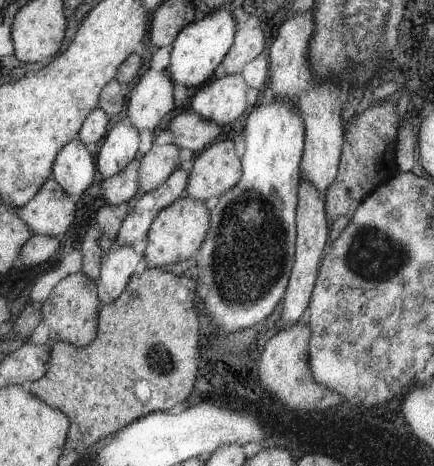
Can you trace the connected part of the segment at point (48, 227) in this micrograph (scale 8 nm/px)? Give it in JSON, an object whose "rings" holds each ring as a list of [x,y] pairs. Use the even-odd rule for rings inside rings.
{"rings":[[[53,178],[46,180],[41,190],[24,207],[16,209],[18,216],[36,234],[59,239],[60,234],[66,234],[72,226],[76,212],[74,202]]]}

